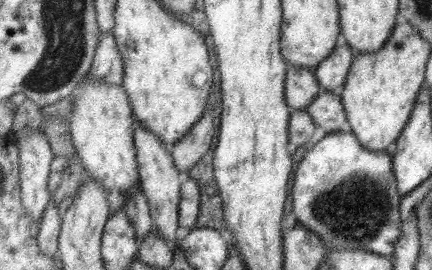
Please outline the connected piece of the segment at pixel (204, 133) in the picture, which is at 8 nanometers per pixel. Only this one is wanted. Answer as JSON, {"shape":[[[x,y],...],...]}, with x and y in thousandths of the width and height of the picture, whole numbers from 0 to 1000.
{"shape":[[[481,374],[472,389],[465,433],[442,463],[435,489],[389,544],[405,619],[421,656],[433,652],[440,611],[475,567],[493,515],[493,485],[498,478],[493,478],[488,378]]]}

